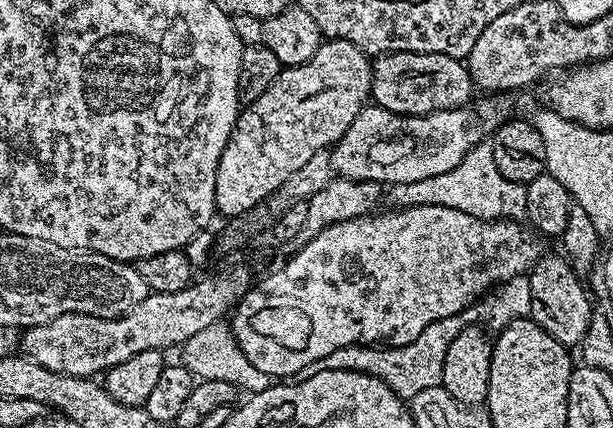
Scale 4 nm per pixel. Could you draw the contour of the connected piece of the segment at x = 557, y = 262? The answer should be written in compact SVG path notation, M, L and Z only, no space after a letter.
M562 254L540 256L531 267L527 281L531 295L530 319L535 320L537 326L541 326L541 330L548 332L557 342L568 346L582 345L593 315L591 309L593 300L589 292L587 297L587 292L583 289L584 281L571 268L566 256Z

